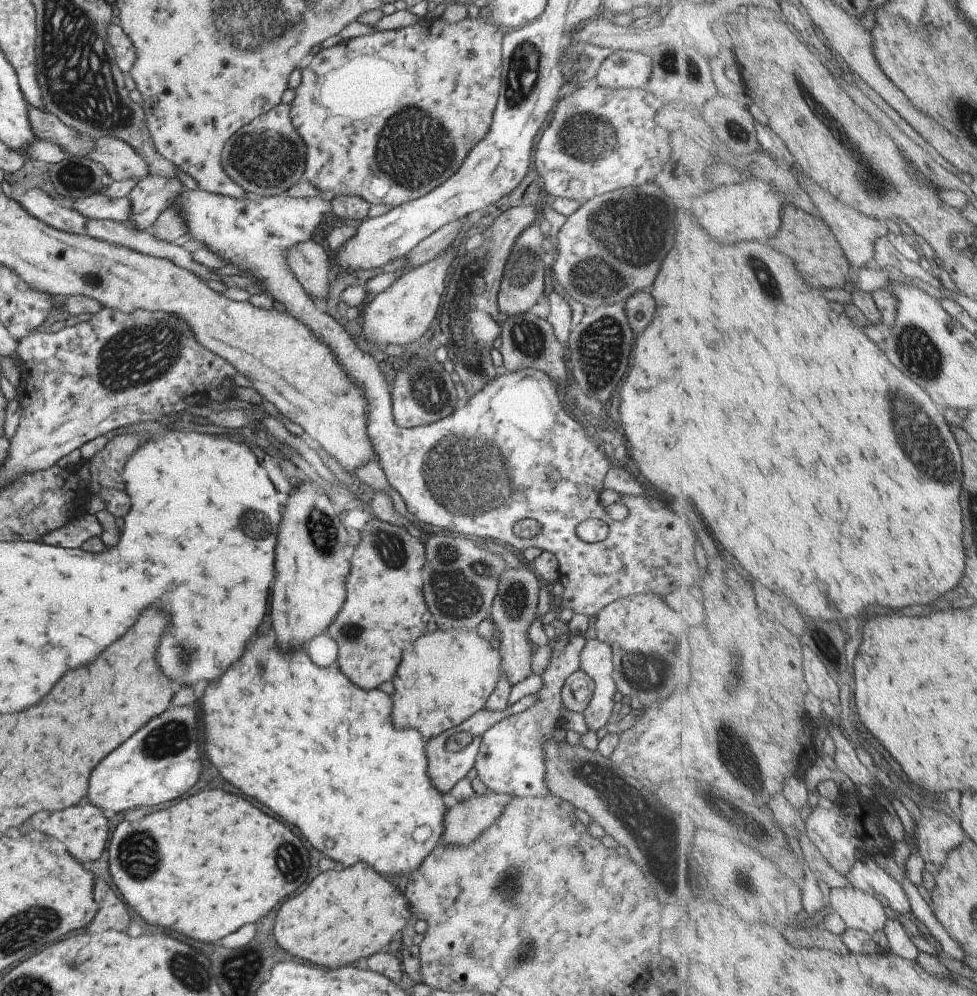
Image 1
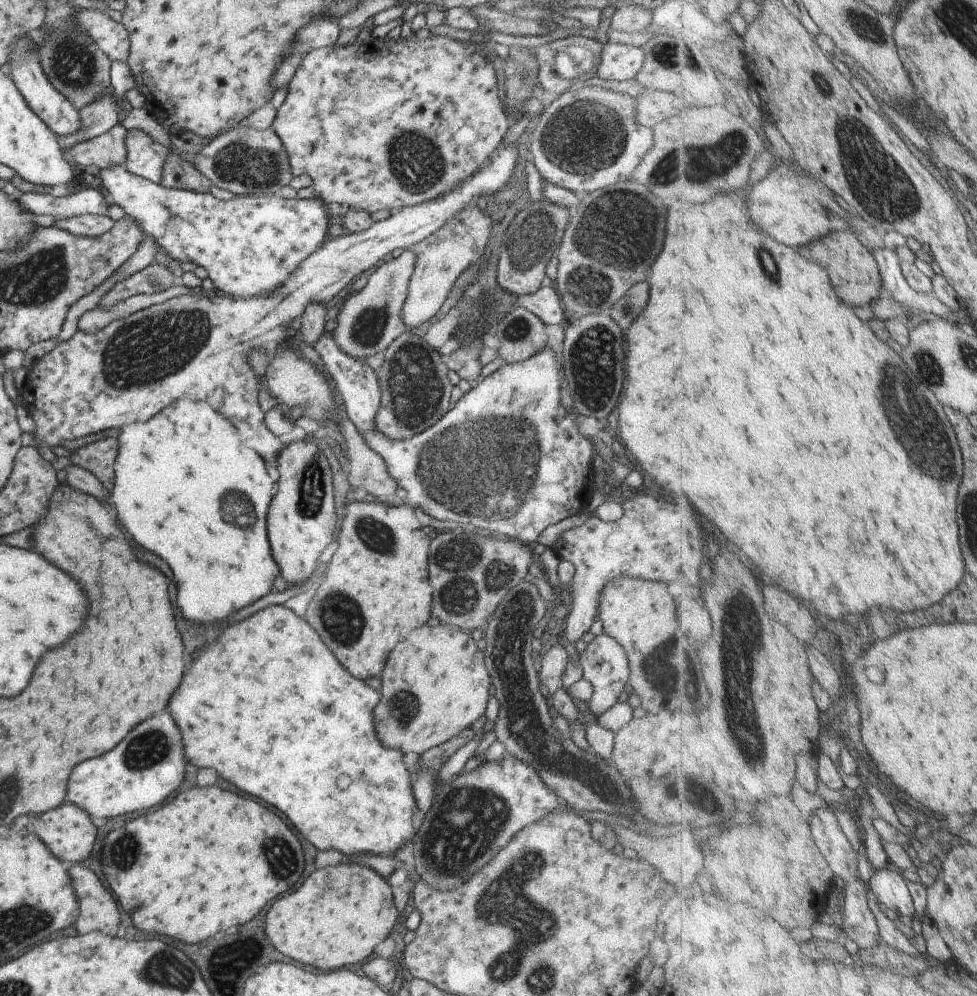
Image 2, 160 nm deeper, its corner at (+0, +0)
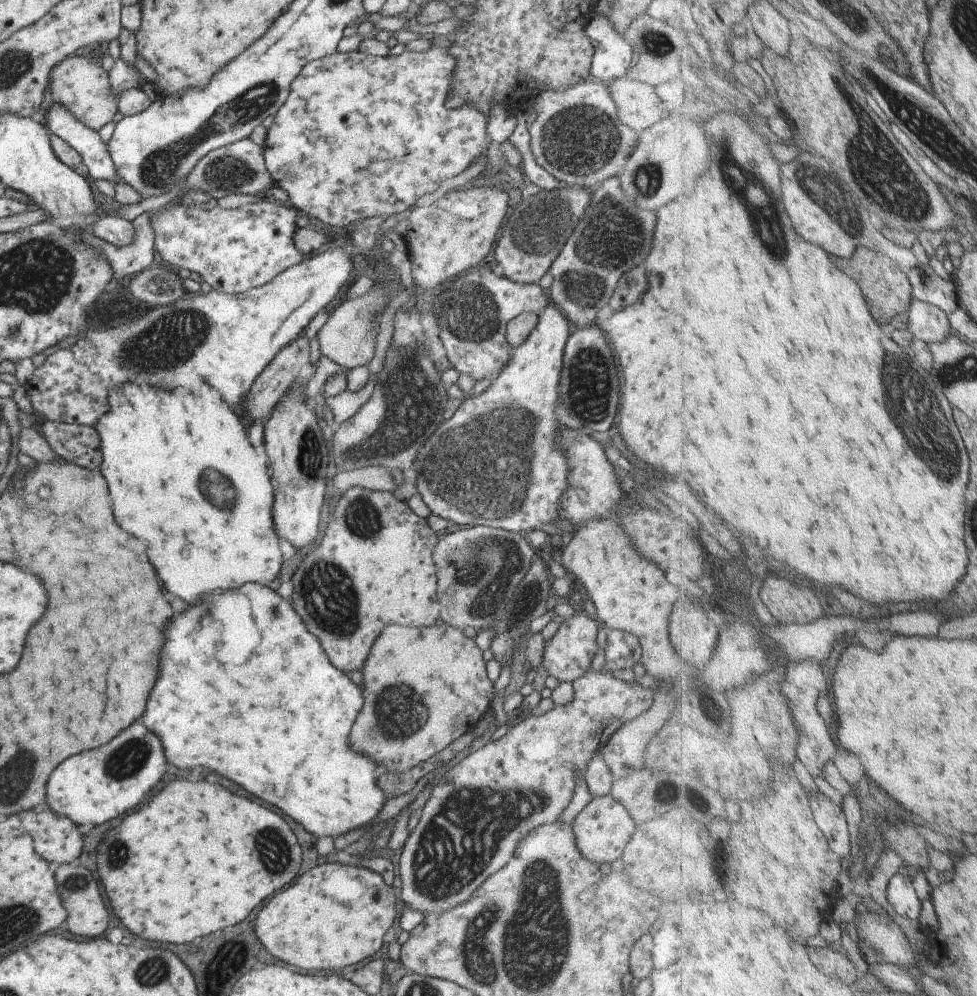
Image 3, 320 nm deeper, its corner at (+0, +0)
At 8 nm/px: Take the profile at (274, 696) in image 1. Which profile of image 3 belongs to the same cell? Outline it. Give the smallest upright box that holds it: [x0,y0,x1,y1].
[143,584,386,838]

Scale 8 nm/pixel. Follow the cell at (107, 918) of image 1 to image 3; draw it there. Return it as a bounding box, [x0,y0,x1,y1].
[55,862,107,938]

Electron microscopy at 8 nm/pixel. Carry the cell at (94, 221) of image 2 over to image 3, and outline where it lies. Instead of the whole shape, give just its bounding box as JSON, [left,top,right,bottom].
[90,215,134,247]

